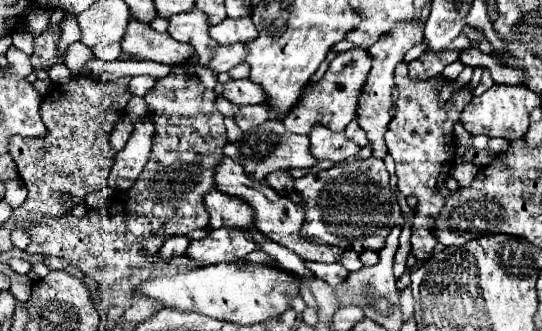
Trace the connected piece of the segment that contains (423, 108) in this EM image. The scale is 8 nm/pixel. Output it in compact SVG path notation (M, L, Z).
M398 64L394 70L394 82L398 88L396 98L396 114L388 126L386 132L386 146L390 156L396 162L396 176L398 176L398 190L404 196L416 196L418 198L418 212L414 216L412 224L412 254L418 260L426 260L436 246L436 238L432 232L432 222L436 214L442 210L446 196L450 190L446 190L448 172L452 168L454 150L456 150L456 138L454 138L454 122L460 118L460 112L464 106L472 100L472 94L456 94L452 108L446 108L446 104L438 104L438 92L444 86L450 86L454 82L440 80L438 76L432 80L414 82L408 80L408 68L406 64Z

